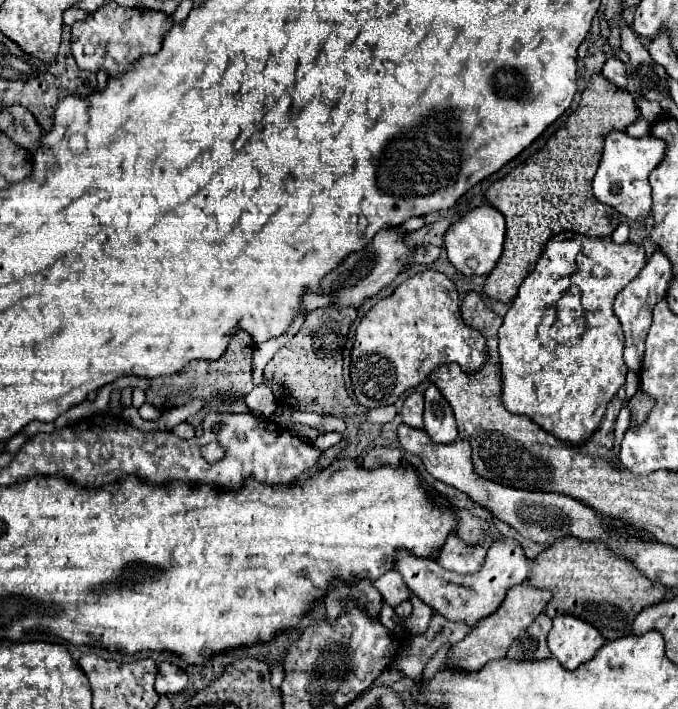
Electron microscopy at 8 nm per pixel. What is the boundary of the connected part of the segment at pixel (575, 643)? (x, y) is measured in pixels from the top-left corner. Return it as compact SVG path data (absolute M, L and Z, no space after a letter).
M568 614L556 616L548 634L548 648L552 656L568 670L588 662L602 644L604 638L594 626Z

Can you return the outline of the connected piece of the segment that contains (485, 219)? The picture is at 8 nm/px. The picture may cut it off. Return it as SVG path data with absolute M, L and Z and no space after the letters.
M480 206L462 216L458 222L454 222L444 238L444 248L448 254L448 260L454 264L458 272L465 276L488 274L500 254L502 254L502 244L504 244L504 234L506 234L506 222L504 216L492 208L492 206Z

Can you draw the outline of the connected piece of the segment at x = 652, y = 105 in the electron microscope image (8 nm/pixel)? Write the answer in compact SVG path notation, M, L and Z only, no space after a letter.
M638 98L638 110L640 110L640 114L652 124L658 116L662 116L662 108L660 108L660 104L658 102L650 102L650 100L646 100L646 98Z

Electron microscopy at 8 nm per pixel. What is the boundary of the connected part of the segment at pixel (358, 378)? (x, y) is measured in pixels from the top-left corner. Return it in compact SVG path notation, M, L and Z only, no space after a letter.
M424 270L400 284L392 296L378 300L362 318L356 330L350 378L358 402L372 410L396 404L406 390L422 384L446 362L456 362L462 372L476 374L486 360L486 338L464 324L454 282L442 272Z

